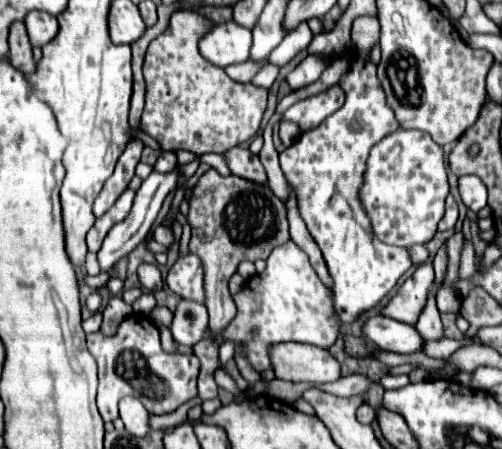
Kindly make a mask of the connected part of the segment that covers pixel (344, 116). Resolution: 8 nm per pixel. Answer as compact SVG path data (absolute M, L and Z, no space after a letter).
M356 53L350 59L338 87L346 93L344 105L316 129L302 133L294 145L284 149L280 153L280 165L286 181L296 189L300 215L334 279L334 311L342 323L354 323L364 311L374 309L384 299L396 281L412 267L412 257L408 249L384 245L374 237L358 199L366 157L372 145L400 127L368 53Z

